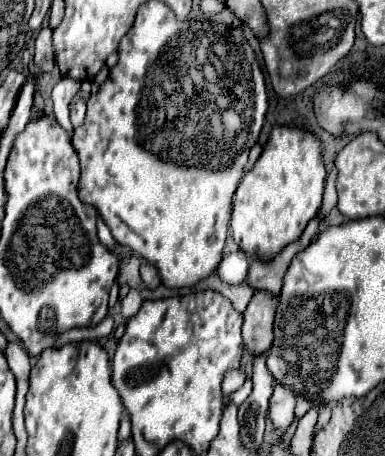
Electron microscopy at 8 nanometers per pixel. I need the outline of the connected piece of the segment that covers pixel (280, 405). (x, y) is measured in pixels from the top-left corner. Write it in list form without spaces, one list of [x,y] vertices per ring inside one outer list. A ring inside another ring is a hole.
[[[276,384],[270,396],[270,408],[268,408],[268,416],[272,420],[274,432],[284,434],[286,428],[292,424],[294,404],[296,404],[296,394],[290,388]]]

